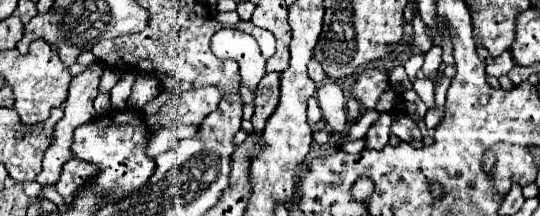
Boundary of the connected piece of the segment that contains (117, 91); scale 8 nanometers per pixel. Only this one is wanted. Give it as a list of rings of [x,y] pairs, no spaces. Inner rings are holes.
[[[123,73],[119,83],[111,89],[111,107],[113,109],[127,109],[127,99],[131,95],[133,81],[135,81],[135,73]]]

